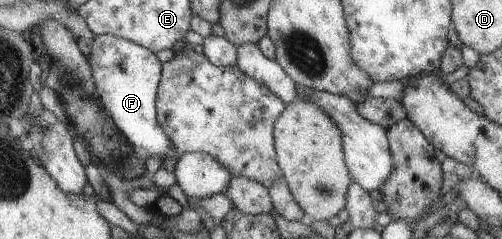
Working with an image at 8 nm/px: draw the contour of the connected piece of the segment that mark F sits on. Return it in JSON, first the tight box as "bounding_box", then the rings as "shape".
{"bounding_box":[86,34,175,158],"shape":[[[114,34],[95,35],[90,46],[92,52],[86,56],[86,60],[90,64],[96,92],[106,114],[114,120],[116,128],[132,147],[137,148],[146,158],[168,158],[175,146],[166,136],[164,128],[158,124],[156,97],[163,64],[156,53]]]}

